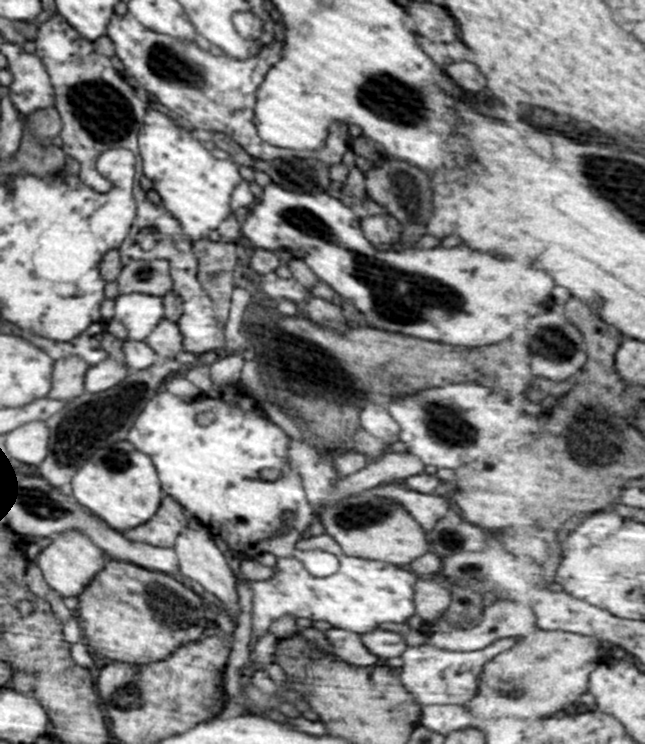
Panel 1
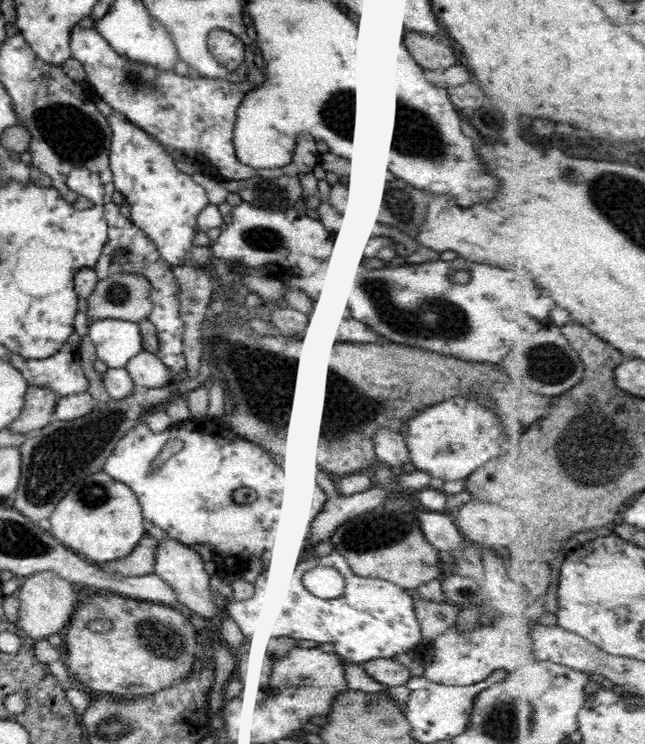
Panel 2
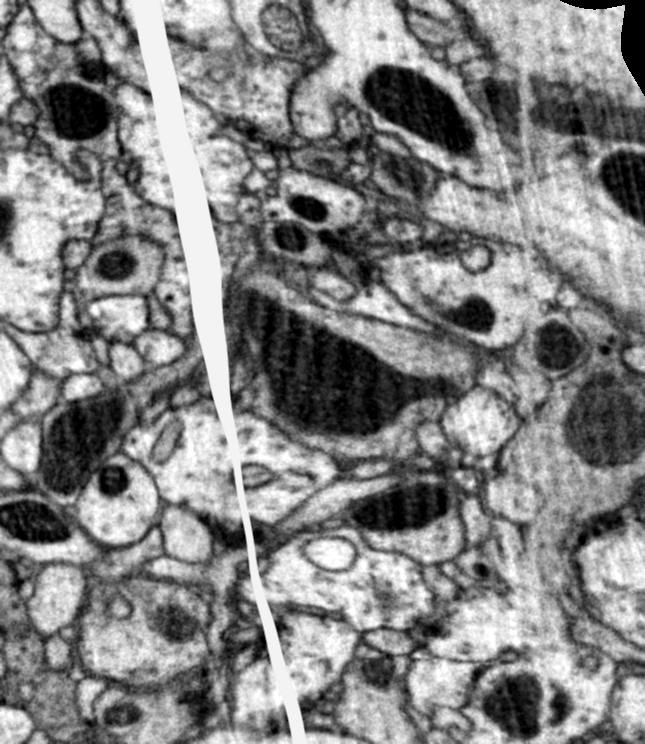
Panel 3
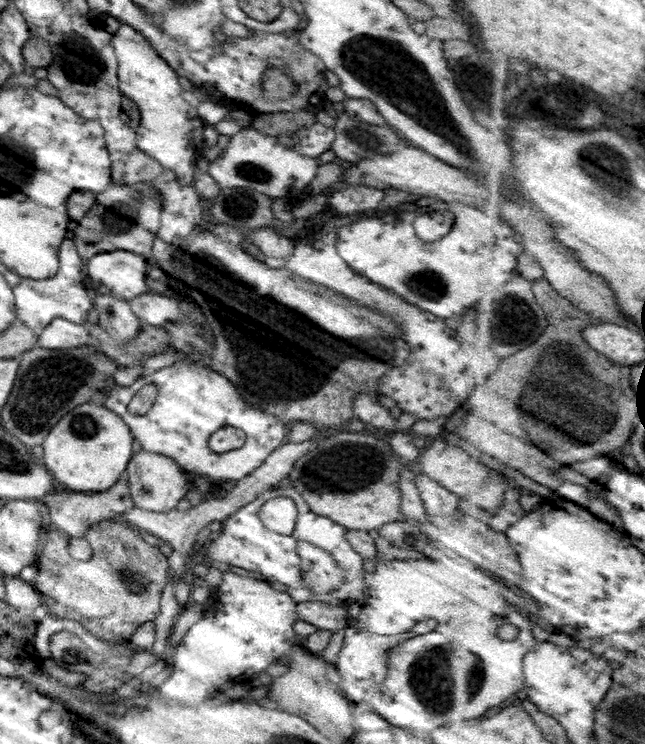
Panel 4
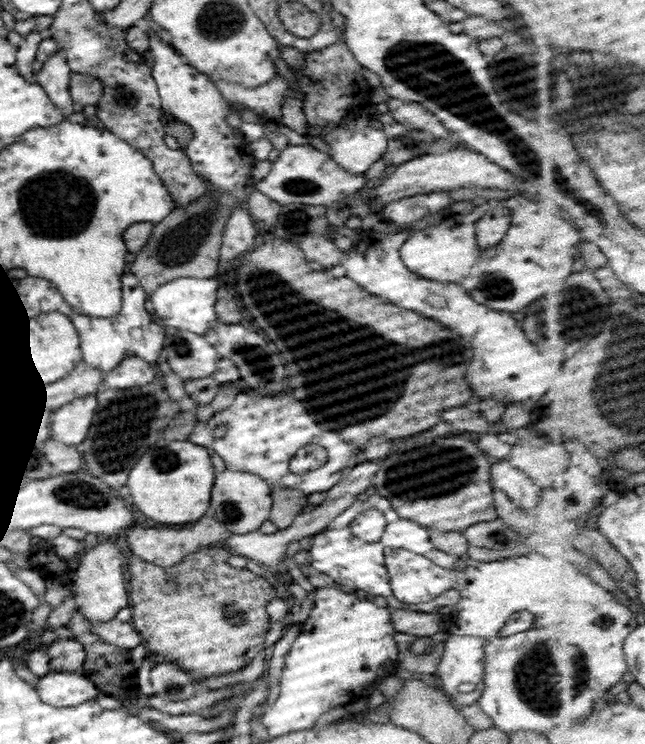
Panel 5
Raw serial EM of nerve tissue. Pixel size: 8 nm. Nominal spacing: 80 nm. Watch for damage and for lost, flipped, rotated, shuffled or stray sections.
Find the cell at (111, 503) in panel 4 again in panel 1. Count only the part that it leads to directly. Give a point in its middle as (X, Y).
(168, 522)

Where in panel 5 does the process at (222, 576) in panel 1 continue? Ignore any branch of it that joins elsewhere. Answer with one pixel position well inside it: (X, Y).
(240, 502)

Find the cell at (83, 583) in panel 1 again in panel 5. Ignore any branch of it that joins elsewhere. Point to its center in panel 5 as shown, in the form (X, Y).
(99, 592)

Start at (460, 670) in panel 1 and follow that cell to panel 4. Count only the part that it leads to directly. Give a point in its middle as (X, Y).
(363, 656)

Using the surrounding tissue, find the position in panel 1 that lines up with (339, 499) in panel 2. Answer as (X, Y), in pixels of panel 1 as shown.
(332, 479)

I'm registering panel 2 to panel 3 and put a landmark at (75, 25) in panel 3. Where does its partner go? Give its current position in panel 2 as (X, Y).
(64, 48)

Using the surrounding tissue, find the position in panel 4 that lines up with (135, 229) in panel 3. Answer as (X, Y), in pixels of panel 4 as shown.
(135, 186)

